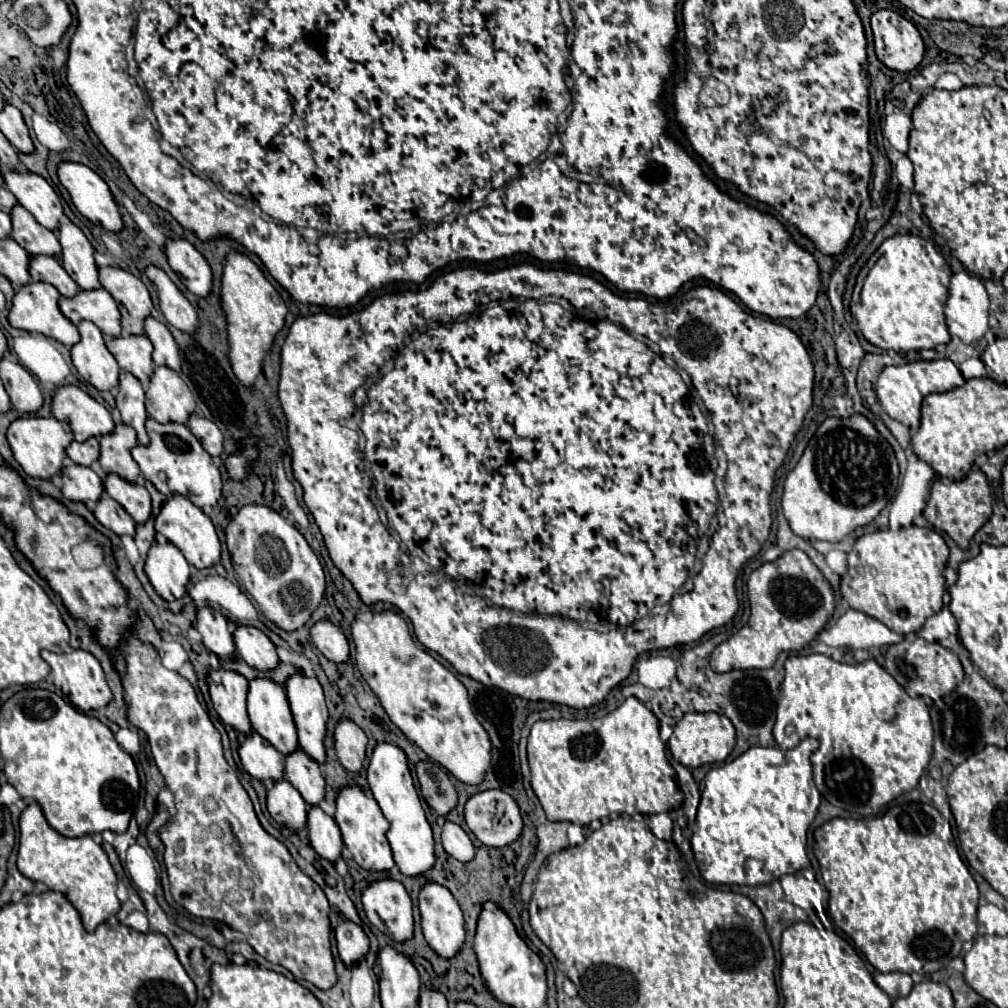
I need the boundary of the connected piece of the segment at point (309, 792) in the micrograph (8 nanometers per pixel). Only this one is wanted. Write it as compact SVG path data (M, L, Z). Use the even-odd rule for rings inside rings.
M298 745L284 759L284 777L300 791L308 805L318 805L324 799L324 777L320 765Z

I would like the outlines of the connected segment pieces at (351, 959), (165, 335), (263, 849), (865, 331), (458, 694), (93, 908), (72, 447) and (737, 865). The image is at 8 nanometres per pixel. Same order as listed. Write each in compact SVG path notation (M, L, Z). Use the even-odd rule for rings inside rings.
M338 921L334 933L336 933L336 943L338 943L338 953L348 967L364 959L368 951L368 937L360 925L352 921Z
M148 317L144 321L144 329L146 329L146 335L150 337L152 345L154 345L154 363L156 365L166 365L174 371L180 369L180 357L178 357L178 345L172 337L172 333L168 331L168 327L164 323L160 323L158 319L154 317Z
M130 639L122 649L128 665L128 671L122 677L128 699L128 717L136 727L146 731L156 765L176 799L178 813L160 831L160 839L166 845L164 861L176 903L196 917L218 919L228 927L242 931L256 953L286 967L296 979L310 981L322 991L332 989L338 977L330 945L328 899L324 891L296 867L288 849L260 825L248 793L222 755L220 733L202 709L194 687L180 673L164 667L158 651L150 643Z
M894 235L880 245L880 257L862 285L862 309L854 313L862 335L880 349L922 351L950 341L944 319L948 283L952 277L944 257L932 243L914 235Z
M394 611L374 613L370 621L362 621L360 617L352 623L352 635L356 645L356 665L370 685L370 689L380 699L384 711L390 721L402 729L402 733L414 741L430 759L438 761L444 769L448 769L458 781L478 785L484 779L484 771L490 765L490 741L484 727L478 723L470 709L466 687L442 665L438 663L426 649L418 647L408 631L404 619Z
M30 803L20 817L20 849L16 863L20 873L28 879L40 881L52 891L64 893L78 909L88 931L94 931L100 923L120 911L120 901L116 897L118 877L102 845L98 845L90 835L68 839L58 831L52 831L38 803Z
M86 439L84 443L76 443L76 441L72 441L72 443L68 445L66 455L68 455L74 463L84 465L84 467L90 467L90 465L98 459L98 455L100 455L98 439Z
M810 737L790 751L782 751L778 747L750 747L734 761L708 771L690 839L698 869L706 881L716 885L764 885L778 881L782 875L810 867L806 833L820 805L820 793L812 779L810 765L810 755L816 749L818 741Z

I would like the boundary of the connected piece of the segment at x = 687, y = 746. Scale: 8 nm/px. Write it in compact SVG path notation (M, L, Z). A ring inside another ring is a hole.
M686 713L676 725L668 741L668 749L676 761L684 767L702 767L722 763L736 745L736 729L732 721L718 713Z

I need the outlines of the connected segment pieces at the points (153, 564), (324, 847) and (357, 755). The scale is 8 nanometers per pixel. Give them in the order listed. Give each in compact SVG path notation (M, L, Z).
M152 543L144 561L144 571L162 599L180 599L186 593L190 565L172 543Z
M322 807L308 809L308 841L316 849L322 859L330 859L332 863L342 851L342 837L336 821L322 811Z
M340 719L334 729L334 749L348 771L360 771L366 757L368 737L352 719Z

